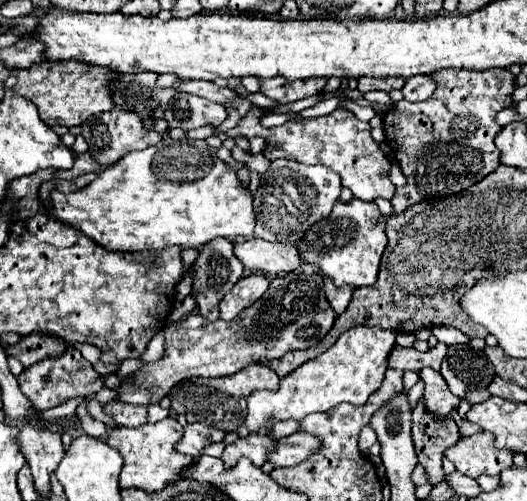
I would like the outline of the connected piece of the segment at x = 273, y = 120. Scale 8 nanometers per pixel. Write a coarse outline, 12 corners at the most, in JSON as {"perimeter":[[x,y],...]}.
{"perimeter":[[293,113],[263,114],[261,126],[271,128],[301,119]]}

